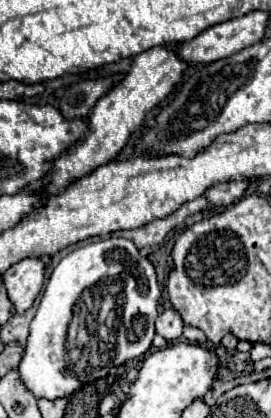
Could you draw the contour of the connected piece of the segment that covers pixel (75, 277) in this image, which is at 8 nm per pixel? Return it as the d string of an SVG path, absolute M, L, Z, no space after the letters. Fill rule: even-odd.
M107 238L91 242L83 248L69 252L53 270L47 288L41 296L41 304L31 322L31 334L25 346L25 354L19 362L21 380L37 398L61 398L71 396L85 382L93 382L109 374L113 366L121 366L127 360L143 356L155 336L157 300L161 298L155 266L139 254L137 246L127 238ZM81 302L79 314L75 304Z

